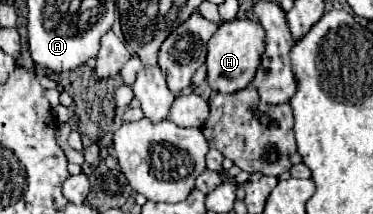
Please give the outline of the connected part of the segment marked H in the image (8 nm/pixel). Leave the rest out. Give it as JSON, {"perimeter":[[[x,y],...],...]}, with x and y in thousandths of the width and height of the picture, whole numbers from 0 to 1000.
{"perimeter":[[[622,89],[590,107],[584,145],[568,164],[558,201],[558,397],[584,435],[627,435],[670,397],[686,350],[697,266],[708,248],[708,136],[692,98],[676,89]]]}

